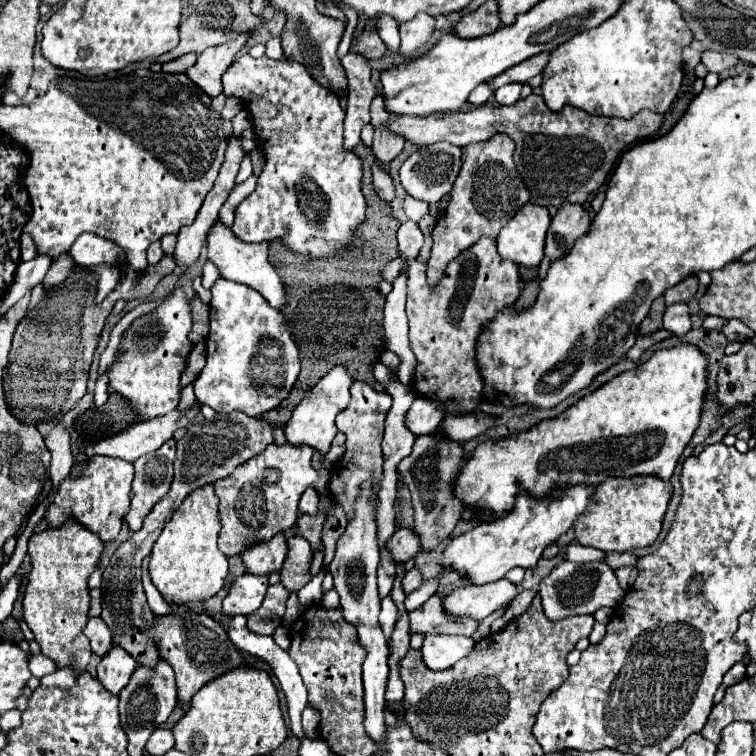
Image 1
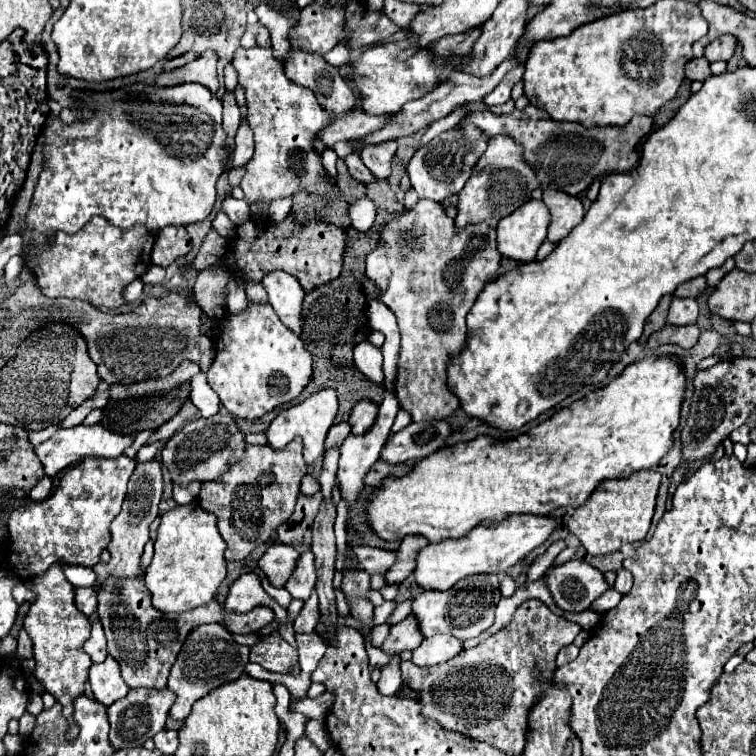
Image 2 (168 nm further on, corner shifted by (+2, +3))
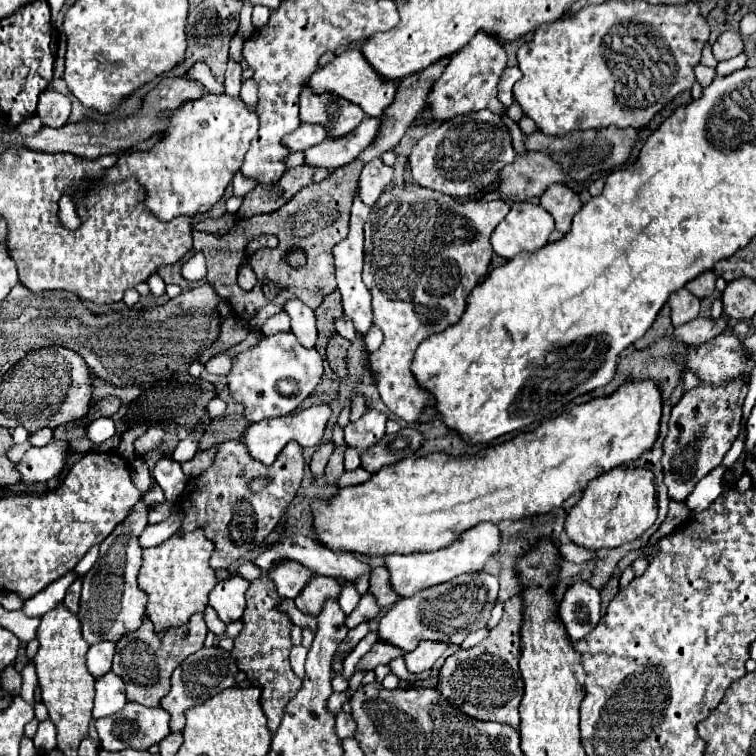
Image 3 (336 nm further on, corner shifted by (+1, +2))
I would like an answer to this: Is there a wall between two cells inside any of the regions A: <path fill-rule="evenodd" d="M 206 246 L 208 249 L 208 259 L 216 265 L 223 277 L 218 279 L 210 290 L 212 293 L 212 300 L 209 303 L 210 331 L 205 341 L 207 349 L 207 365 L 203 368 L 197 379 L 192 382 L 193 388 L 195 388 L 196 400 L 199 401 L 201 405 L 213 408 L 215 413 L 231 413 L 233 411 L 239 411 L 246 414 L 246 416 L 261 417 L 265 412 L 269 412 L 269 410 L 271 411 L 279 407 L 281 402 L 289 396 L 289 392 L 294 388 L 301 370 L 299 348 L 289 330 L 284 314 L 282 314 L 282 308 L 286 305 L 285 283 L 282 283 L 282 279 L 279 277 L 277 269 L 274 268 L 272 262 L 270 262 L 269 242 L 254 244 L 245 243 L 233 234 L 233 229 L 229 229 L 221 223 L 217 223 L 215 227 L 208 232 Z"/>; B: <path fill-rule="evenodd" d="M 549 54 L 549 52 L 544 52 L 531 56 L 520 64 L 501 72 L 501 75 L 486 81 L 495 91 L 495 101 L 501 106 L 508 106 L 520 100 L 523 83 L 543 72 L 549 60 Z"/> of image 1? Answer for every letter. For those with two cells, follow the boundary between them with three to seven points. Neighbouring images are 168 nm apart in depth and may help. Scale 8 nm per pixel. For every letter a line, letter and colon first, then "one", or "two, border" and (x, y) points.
A: two, border (223, 277), (249, 285), (272, 307), (281, 311)
B: two, border (521, 85), (517, 82), (507, 83), (494, 90)

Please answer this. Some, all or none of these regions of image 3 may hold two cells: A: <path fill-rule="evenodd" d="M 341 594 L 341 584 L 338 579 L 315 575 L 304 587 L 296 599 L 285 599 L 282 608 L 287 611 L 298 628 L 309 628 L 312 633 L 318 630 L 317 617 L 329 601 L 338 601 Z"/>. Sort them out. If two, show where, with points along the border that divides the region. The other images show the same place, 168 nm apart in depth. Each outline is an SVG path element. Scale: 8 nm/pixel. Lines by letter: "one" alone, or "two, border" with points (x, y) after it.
A: two, border (294, 599), (293, 603), (302, 612), (316, 617)

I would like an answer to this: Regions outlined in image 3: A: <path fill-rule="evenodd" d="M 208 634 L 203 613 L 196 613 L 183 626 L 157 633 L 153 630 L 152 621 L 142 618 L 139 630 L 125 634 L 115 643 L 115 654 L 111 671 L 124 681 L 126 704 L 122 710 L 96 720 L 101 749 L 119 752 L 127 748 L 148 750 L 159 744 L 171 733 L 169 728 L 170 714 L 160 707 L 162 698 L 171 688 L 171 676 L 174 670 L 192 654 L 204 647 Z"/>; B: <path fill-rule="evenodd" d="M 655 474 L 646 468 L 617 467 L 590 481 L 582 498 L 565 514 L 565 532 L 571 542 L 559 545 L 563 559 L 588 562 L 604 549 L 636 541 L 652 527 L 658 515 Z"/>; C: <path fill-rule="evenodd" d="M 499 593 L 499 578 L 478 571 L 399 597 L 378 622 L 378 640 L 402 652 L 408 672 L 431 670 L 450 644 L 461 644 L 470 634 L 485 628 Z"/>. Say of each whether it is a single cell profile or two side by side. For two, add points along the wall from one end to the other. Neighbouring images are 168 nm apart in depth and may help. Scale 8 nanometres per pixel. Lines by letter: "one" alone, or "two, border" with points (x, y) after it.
A: two, border (127, 701), (135, 701), (147, 707), (159, 707)
B: two, border (571, 542), (585, 548), (599, 552)
C: two, border (449, 644), (445, 641), (425, 639), (413, 649), (402, 653)

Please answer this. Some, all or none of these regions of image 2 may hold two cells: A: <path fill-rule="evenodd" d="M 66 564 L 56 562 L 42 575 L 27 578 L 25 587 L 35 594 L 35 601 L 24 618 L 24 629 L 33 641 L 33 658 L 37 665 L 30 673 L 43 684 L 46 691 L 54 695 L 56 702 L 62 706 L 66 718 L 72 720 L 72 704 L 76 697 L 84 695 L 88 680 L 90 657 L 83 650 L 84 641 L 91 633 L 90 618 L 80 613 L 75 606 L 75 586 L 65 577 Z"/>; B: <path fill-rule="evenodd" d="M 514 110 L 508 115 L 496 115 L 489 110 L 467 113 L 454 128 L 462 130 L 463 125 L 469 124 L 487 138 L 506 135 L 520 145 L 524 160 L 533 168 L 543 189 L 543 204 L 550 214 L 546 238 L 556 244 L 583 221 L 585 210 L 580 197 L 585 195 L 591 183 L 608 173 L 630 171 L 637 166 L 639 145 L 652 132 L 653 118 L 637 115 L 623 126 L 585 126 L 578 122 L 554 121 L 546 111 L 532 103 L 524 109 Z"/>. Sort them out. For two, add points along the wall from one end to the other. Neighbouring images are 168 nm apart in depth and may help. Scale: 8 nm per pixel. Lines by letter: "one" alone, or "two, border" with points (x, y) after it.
A: one
B: two, border (543, 190), (558, 189), (579, 197)

